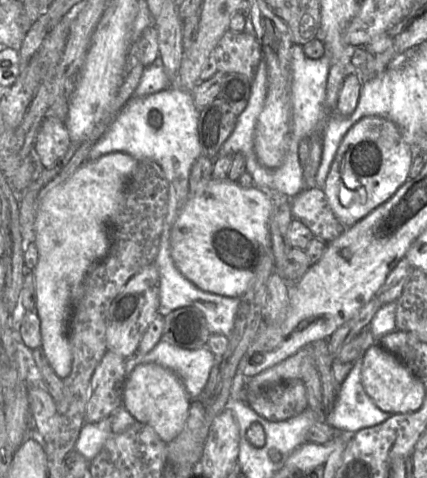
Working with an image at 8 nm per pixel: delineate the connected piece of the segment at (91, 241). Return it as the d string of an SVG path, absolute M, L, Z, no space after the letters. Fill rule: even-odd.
M126 153L106 154L79 166L71 177L49 190L41 200L34 238L39 254L33 270L35 310L40 319L41 348L55 374L62 379L72 368L68 323L73 291L89 269L108 253L110 221L124 205L125 185L137 165L138 161Z

